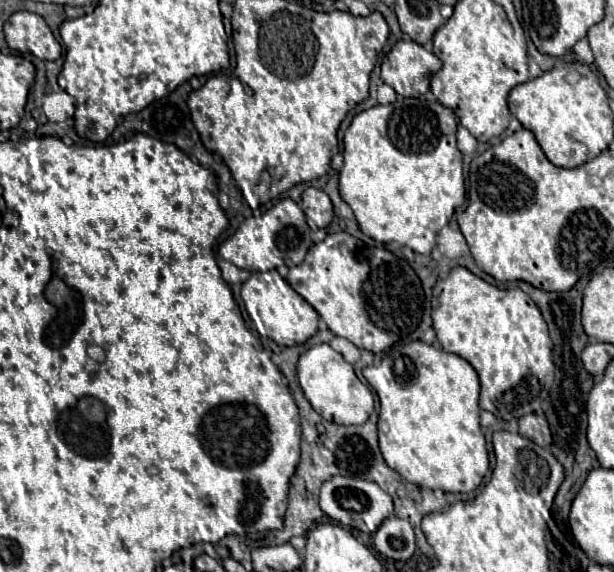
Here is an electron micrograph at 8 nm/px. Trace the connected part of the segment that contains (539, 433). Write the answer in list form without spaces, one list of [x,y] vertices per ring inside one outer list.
[[[529,413],[527,417],[519,419],[519,433],[531,441],[535,441],[537,445],[545,447],[551,443],[551,431],[547,425],[547,419],[543,415],[535,415]]]

